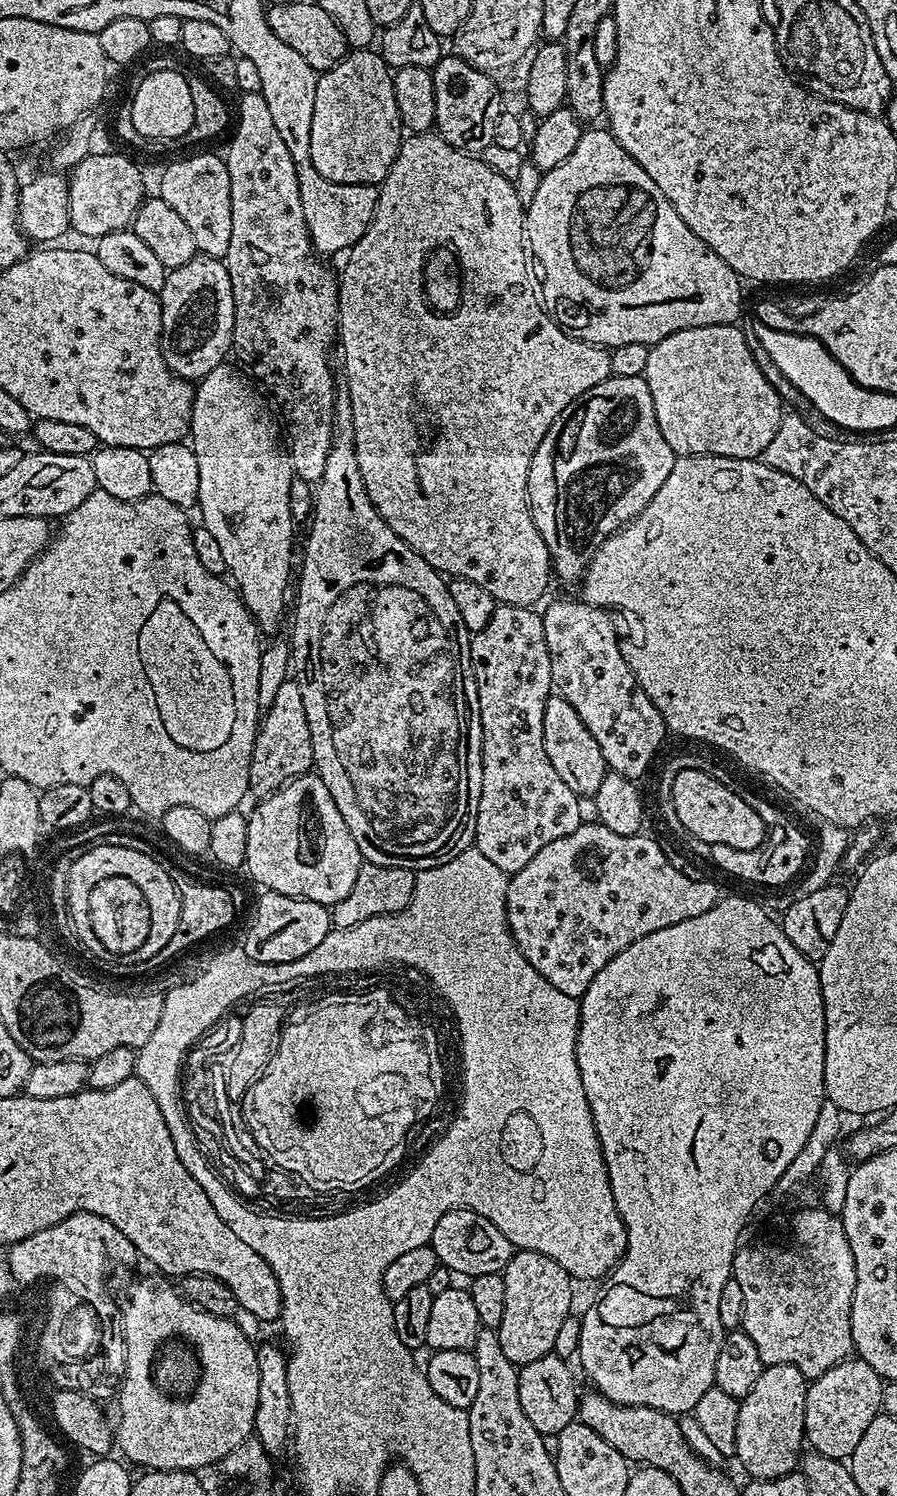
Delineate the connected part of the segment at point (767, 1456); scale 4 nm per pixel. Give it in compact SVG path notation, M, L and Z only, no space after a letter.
M769 1364L754 1382L754 1390L739 1401L735 1459L758 1480L773 1480L797 1471L806 1448L804 1415L809 1381L789 1364Z

